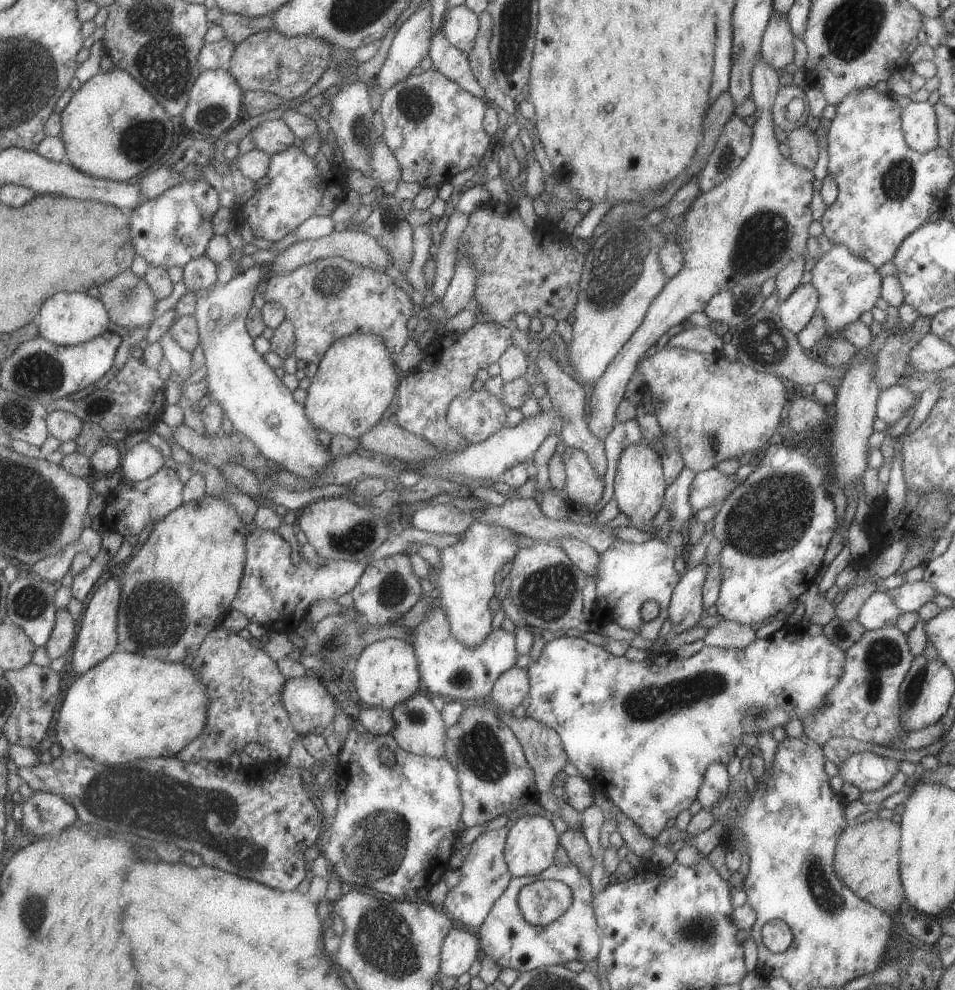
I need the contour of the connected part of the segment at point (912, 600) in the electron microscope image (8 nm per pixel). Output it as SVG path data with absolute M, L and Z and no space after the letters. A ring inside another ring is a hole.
M923 580L905 581L898 587L884 591L902 612L917 611L923 603L931 601L937 595L934 586Z

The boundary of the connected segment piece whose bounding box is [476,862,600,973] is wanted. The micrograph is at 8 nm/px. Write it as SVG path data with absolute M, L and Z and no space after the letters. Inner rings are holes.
M571 862L561 866L551 863L538 875L512 876L501 896L493 903L485 920L478 926L476 933L481 955L490 956L501 969L514 968L518 973L543 965L562 965L573 960L586 963L595 960L600 949L600 930L594 915L589 879L584 877ZM540 878L555 878L563 881L572 892L572 903L553 922L545 926L531 926L525 922L520 913L517 895L522 886Z

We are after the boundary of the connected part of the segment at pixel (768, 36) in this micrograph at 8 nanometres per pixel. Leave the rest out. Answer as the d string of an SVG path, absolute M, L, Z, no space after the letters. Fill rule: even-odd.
M772 12L760 40L760 57L778 72L793 60L793 38L786 15Z

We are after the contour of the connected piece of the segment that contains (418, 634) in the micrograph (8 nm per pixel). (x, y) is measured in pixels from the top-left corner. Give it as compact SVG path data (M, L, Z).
M437 604L416 628L410 629L417 670L429 696L449 696L465 705L482 702L493 683L505 670L516 664L515 635L499 627L492 630L476 647L463 646L451 633L448 618Z

